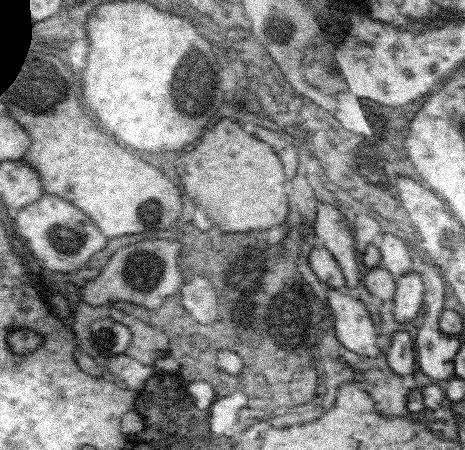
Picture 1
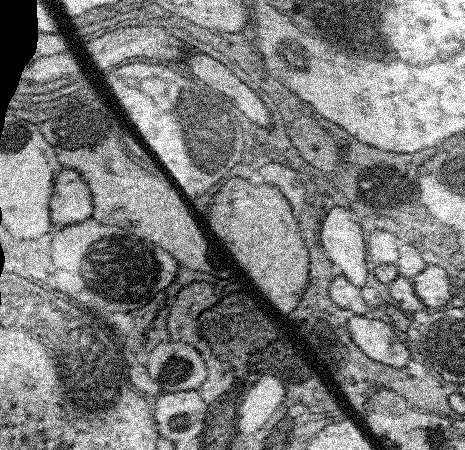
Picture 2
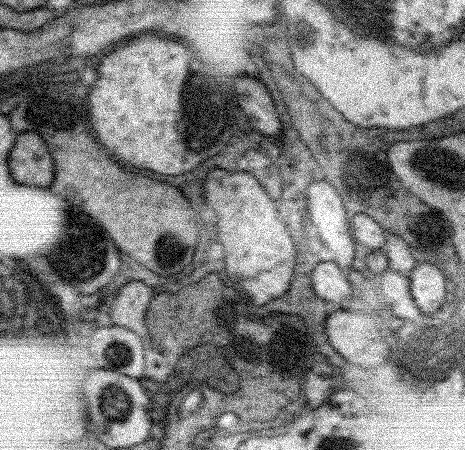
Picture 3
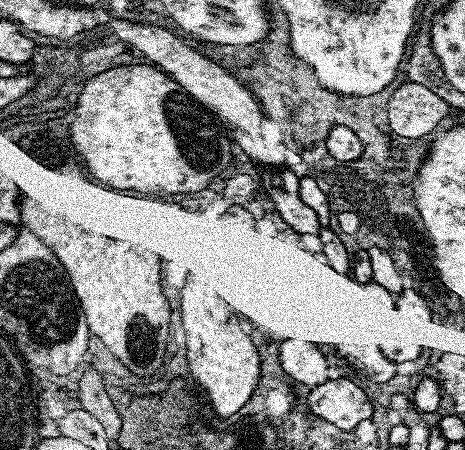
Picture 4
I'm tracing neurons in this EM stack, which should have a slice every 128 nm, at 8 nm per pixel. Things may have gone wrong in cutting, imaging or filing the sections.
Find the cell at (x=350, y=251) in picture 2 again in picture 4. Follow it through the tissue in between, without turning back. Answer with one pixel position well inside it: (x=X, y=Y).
(x=312, y=195)

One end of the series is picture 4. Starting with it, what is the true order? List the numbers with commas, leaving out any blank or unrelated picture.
4, 3, 2, 1

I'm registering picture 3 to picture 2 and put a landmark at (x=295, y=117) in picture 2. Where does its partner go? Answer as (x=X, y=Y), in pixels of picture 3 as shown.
(x=285, y=101)

